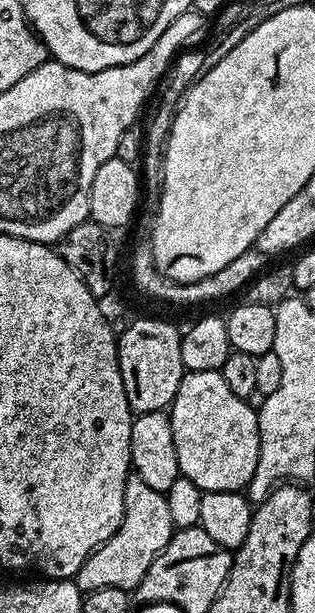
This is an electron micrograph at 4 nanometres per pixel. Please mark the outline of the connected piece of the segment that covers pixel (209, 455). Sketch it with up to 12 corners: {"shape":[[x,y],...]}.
{"shape":[[183,371],[168,409],[202,493],[256,474],[258,413],[221,371]]}

